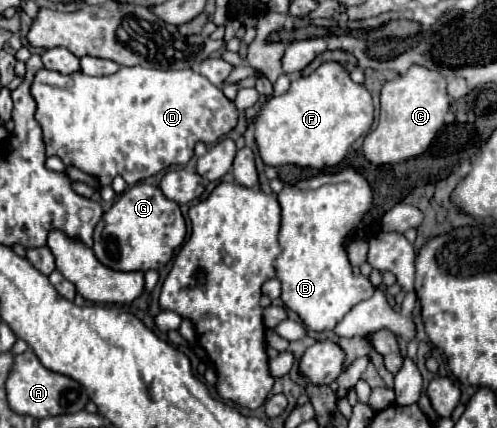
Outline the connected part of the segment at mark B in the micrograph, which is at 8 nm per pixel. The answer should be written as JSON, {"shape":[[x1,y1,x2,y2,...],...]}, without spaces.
{"shape":[[345,168,337,174,327,174,321,176,321,184,311,184,311,182,299,182,293,186,285,186,279,194,279,204,281,204,281,230,279,230,279,244,283,252,275,260,275,270,277,278,281,282,281,300,287,308,299,314,299,318,315,332,323,330,333,330,345,314,359,302,367,300,373,296,375,288,365,276,355,276,353,268,347,260,347,250,343,246,345,236,355,228,363,214,371,208,371,188,369,182,357,174,353,168]]}

